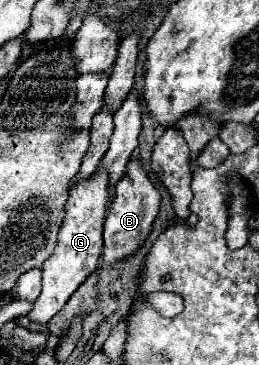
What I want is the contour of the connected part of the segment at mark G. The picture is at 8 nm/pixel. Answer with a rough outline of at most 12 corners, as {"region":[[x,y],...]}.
{"region":[[107,183],[69,193],[29,319],[49,323],[103,253]]}

